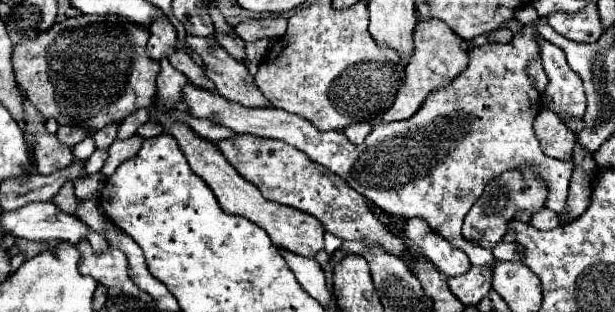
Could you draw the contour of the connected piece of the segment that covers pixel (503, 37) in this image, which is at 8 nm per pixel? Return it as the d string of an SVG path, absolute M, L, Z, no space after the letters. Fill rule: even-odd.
M502 27L502 29L496 29L496 31L488 33L488 35L476 37L476 39L470 41L470 43L472 43L474 47L476 47L476 45L484 45L484 43L508 43L508 41L512 41L512 37L514 37L514 33L512 33L510 29L506 29L506 27Z

